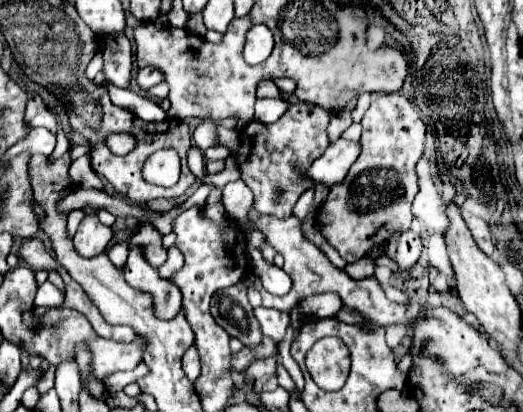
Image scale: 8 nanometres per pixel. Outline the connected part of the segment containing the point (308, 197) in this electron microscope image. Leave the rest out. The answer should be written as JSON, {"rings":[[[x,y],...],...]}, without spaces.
{"rings":[[[308,189],[308,191],[304,191],[302,197],[298,199],[298,203],[296,203],[296,207],[294,207],[294,215],[296,215],[298,219],[306,219],[306,217],[310,217],[312,209],[314,209],[314,189]]]}

